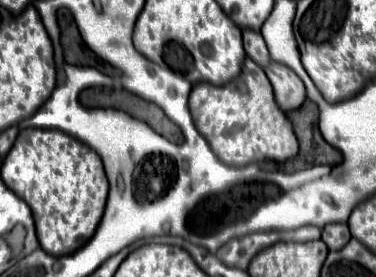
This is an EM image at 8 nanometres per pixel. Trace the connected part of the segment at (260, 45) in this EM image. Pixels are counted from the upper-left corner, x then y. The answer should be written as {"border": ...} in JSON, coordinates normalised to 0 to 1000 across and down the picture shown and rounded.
{"border":[[[649,108],[649,181],[654,195],[686,231],[686,238],[713,238],[718,224],[718,195],[713,195],[713,173],[707,173],[707,152],[697,137],[691,116],[676,116],[676,108]]]}

